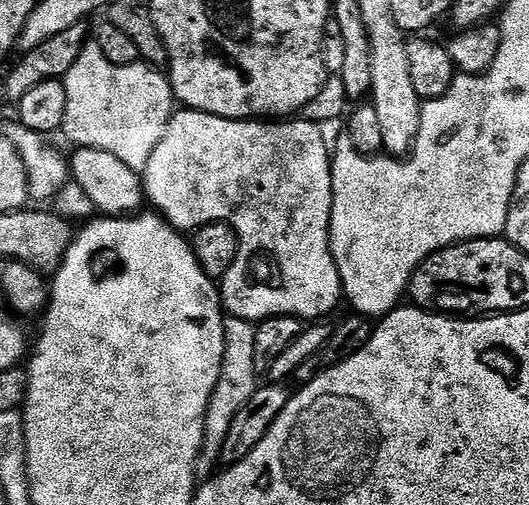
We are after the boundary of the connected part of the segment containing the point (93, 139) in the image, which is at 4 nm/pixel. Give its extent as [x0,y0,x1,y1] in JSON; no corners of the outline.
[61,43,173,171]

